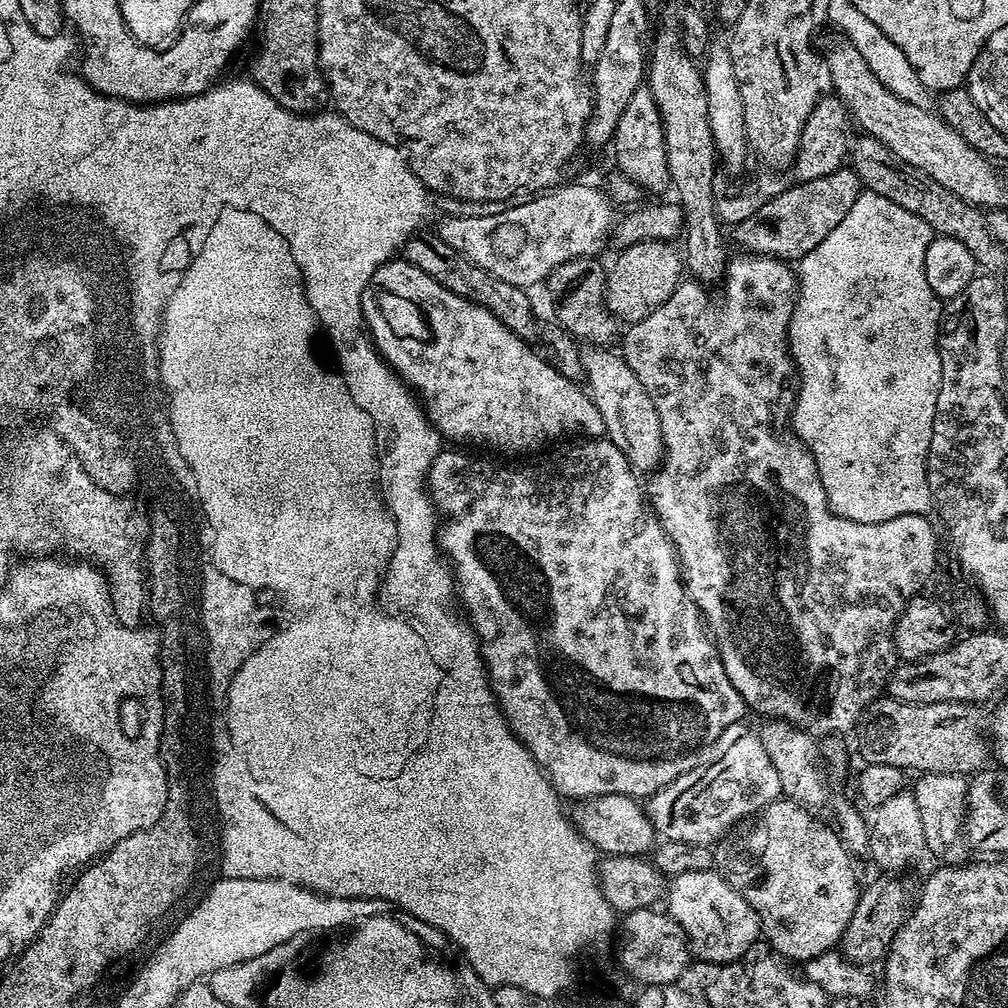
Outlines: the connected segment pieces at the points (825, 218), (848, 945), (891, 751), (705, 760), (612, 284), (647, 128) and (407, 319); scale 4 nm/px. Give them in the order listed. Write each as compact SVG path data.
M845 166L833 175L796 182L780 195L763 201L750 217L738 226L738 238L752 246L755 255L771 255L773 259L796 262L821 244L822 239L838 226L854 206L862 190L862 181L855 169Z
M894 876L881 877L867 887L863 887L859 900L855 904L854 913L851 914L850 922L847 923L843 938L838 945L845 959L857 966L868 966L864 964L881 961L887 955L894 934L907 917L906 892L897 881L899 879Z
M881 694L869 702L854 725L856 748L864 764L885 764L901 770L921 764L924 772L972 774L985 767L990 744L980 733L980 720L971 703L911 704Z
M744 722L732 724L726 730L722 730L722 734L714 738L714 742L704 747L704 751L696 758L696 765L686 770L686 774L674 778L674 782L662 786L653 796L647 797L648 817L654 830L663 839L687 844L715 845L735 829L732 827L739 820L747 821L749 817L762 811L767 804L781 795L778 770L774 770L770 762L770 754L766 754L759 735L756 735L753 729L751 732L746 724Z
M643 240L619 253L620 257L613 262L612 269L607 269L604 289L604 302L613 316L627 322L641 320L658 310L658 306L674 294L682 282L682 256L679 251L676 253L676 246L667 240Z
M641 86L626 104L626 110L622 112L619 119L610 148L616 151L615 167L622 175L639 185L645 193L660 192L664 187L669 187L663 122L653 94L648 87Z
M393 258L380 264L374 270L370 282L364 287L362 302L360 303L360 314L366 325L367 335L377 352L380 353L385 364L408 385L414 393L417 401L422 405L424 415L428 417L428 423L440 433L445 441L453 440L453 445L468 446L464 444L477 444L480 448L493 448L496 452L505 452L508 456L520 456L523 452L532 452L559 436L572 436L576 438L600 438L604 436L604 423L602 414L598 414L598 406L594 406L591 395L579 383L568 380L547 363L543 355L535 347L529 346L510 331L489 309L475 304L474 301L460 297L444 289L442 285L424 274L418 266L414 266L404 258Z

